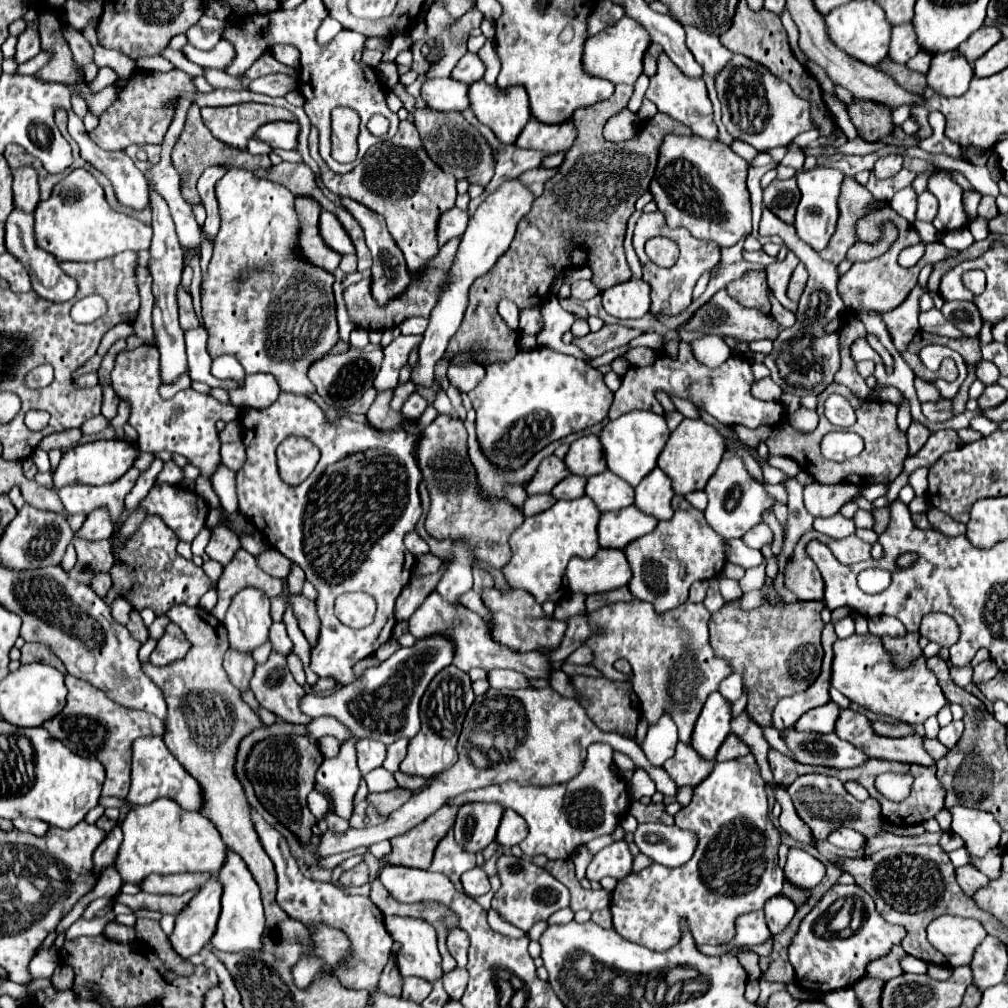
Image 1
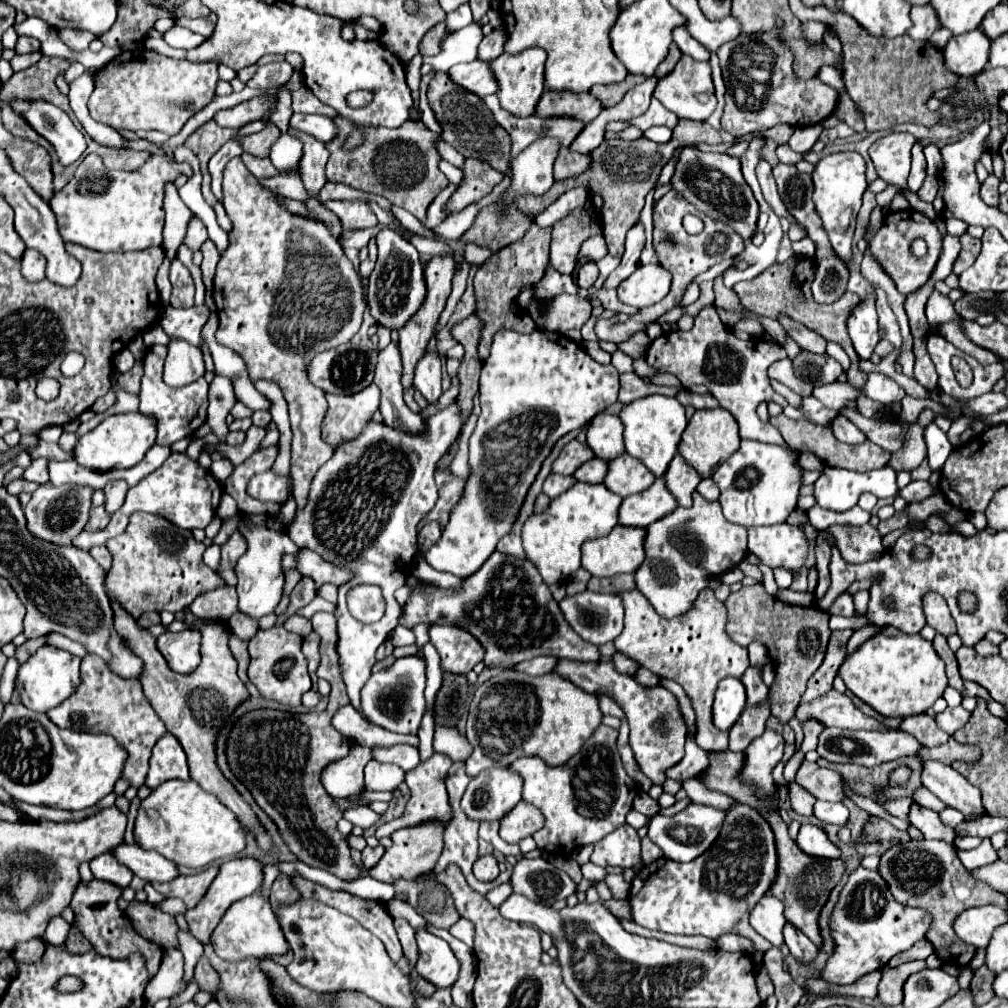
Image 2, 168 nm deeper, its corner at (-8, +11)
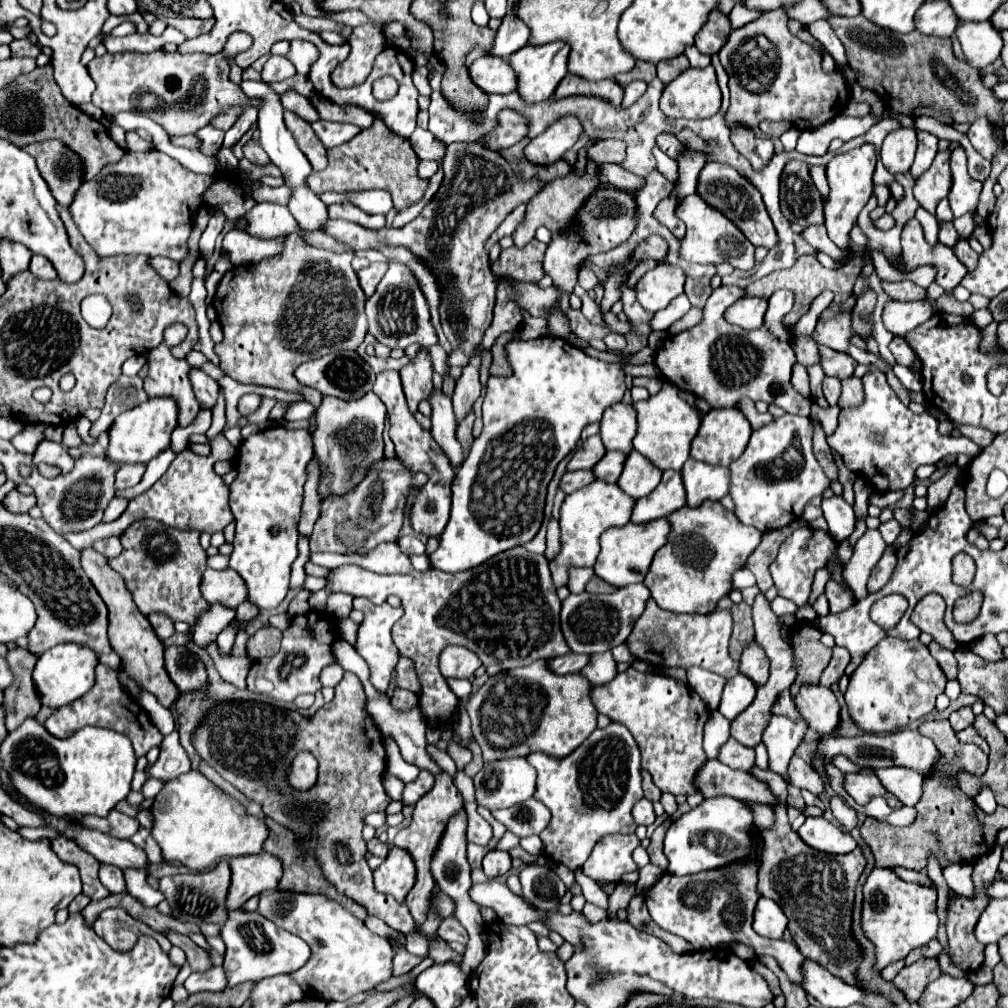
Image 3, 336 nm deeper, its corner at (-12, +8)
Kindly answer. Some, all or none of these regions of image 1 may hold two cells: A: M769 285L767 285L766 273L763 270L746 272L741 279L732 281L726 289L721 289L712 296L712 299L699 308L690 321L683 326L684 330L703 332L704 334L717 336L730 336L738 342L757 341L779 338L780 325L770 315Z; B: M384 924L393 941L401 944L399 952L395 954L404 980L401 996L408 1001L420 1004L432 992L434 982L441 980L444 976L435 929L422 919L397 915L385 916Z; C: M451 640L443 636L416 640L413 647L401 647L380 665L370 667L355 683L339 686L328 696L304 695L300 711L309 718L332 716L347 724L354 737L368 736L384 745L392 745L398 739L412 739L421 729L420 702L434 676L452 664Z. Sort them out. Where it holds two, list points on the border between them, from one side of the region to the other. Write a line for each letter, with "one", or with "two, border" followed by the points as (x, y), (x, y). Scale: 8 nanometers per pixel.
A: two, border (724, 290), (741, 305), (755, 307), (769, 314)
B: two, border (403, 977), (413, 975), (432, 984)
C: one

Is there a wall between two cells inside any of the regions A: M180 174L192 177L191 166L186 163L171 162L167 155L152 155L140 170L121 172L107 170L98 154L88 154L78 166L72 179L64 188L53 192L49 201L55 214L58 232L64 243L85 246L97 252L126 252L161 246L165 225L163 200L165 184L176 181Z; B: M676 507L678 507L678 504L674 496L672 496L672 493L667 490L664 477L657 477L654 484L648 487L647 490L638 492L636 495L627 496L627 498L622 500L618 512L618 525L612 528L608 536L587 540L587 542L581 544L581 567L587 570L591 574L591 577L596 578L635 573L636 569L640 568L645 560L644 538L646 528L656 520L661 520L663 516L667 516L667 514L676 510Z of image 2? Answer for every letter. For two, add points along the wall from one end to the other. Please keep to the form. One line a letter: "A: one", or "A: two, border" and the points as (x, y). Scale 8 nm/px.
A: one
B: two, border (618, 525), (643, 527), (645, 529)

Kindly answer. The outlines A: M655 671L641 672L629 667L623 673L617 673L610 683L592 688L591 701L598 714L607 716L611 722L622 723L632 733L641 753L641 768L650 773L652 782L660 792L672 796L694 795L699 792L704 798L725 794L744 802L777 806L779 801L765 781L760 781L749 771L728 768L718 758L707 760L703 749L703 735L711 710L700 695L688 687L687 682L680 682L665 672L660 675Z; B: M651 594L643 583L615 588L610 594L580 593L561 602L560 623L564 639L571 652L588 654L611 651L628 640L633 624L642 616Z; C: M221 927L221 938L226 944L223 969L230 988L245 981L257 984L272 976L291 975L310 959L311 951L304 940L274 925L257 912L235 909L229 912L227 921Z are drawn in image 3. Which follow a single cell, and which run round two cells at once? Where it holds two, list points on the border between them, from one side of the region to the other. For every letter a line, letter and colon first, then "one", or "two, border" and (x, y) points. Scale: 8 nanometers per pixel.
A: two, border (707, 760), (697, 774), (695, 786), (699, 791)
B: one
C: one

